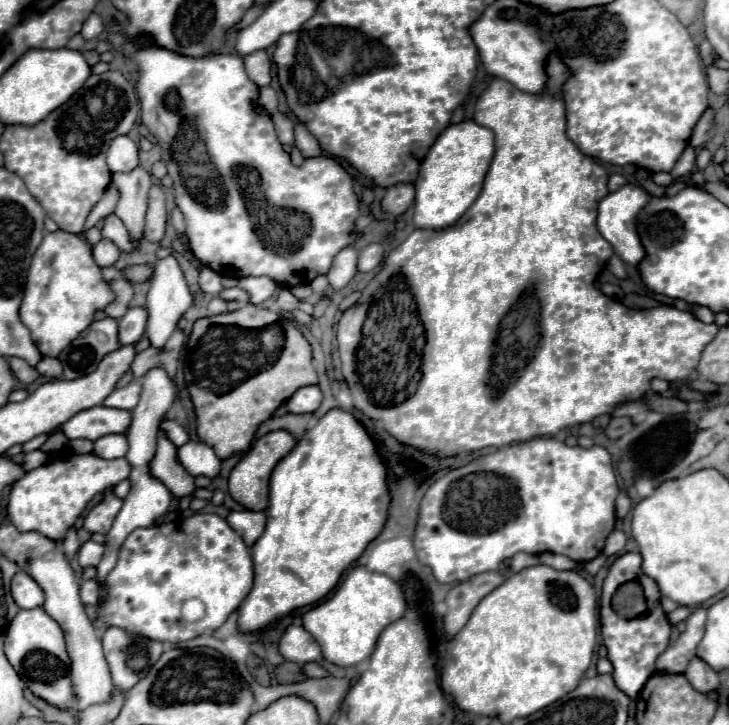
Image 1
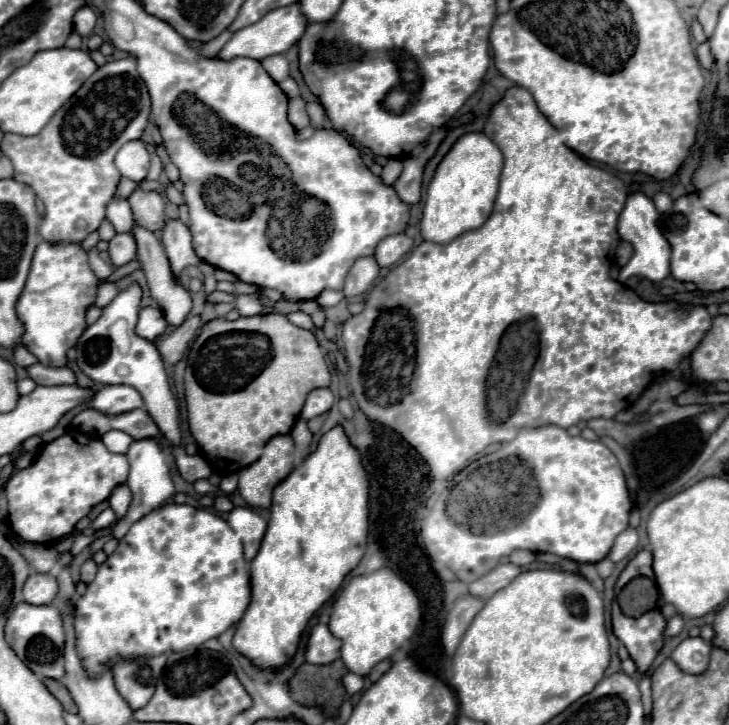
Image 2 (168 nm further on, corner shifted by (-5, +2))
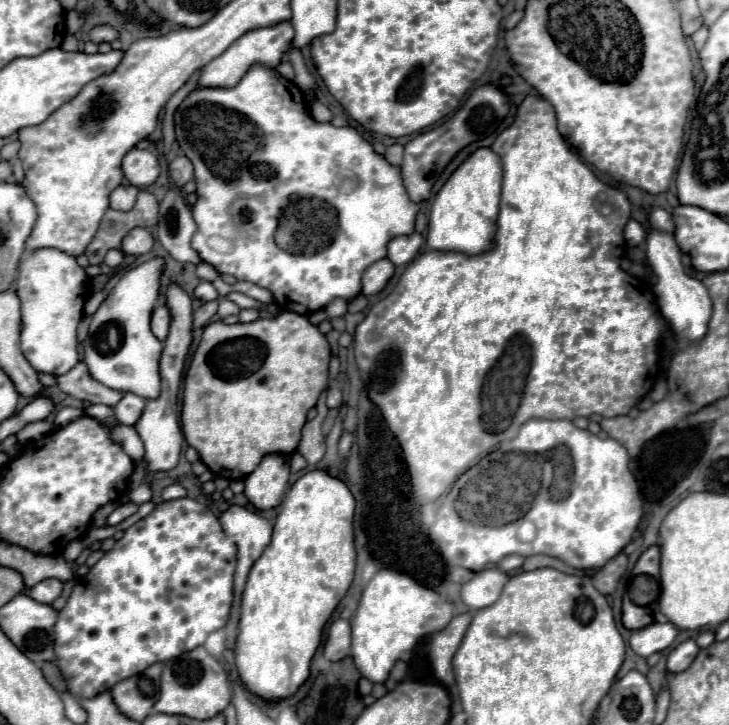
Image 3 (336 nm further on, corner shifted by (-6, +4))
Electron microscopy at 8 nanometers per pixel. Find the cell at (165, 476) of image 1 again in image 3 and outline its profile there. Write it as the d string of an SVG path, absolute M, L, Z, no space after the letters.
M152 258L132 270L128 270L120 282L112 288L108 298L100 304L96 310L94 318L98 316L100 320L94 322L122 322L122 340L120 348L114 352L102 352L98 350L92 340L84 342L84 362L100 384L120 390L120 392L134 392L142 398L154 400L160 396L160 372L158 372L158 362L162 354L162 342L150 332L150 314L156 306L158 290L160 290L160 272L164 268L162 258Z

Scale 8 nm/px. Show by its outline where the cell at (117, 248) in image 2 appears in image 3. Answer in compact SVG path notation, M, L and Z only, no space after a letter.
M134 228L132 232L128 232L122 240L122 252L124 254L134 254L134 256L140 256L140 254L146 254L150 248L152 248L152 234L144 228Z

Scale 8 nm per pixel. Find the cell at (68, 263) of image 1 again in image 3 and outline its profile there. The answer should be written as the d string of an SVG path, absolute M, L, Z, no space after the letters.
M38 248L28 252L20 262L14 290L22 302L22 354L38 372L54 376L66 374L78 362L76 328L84 316L84 304L92 294L86 270L66 252L58 252L56 248Z

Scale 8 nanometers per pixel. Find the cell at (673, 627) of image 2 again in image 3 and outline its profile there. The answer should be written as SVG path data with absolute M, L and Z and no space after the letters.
M654 622L654 624L646 626L644 630L632 632L628 644L638 656L648 658L656 652L670 648L674 644L676 636L678 636L678 628L672 622L666 622L666 624Z

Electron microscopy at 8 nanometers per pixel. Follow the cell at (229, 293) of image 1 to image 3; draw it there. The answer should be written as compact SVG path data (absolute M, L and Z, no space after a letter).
M200 282L194 290L194 296L202 302L212 302L212 300L218 300L220 294L216 292L216 288L210 284L210 282Z

